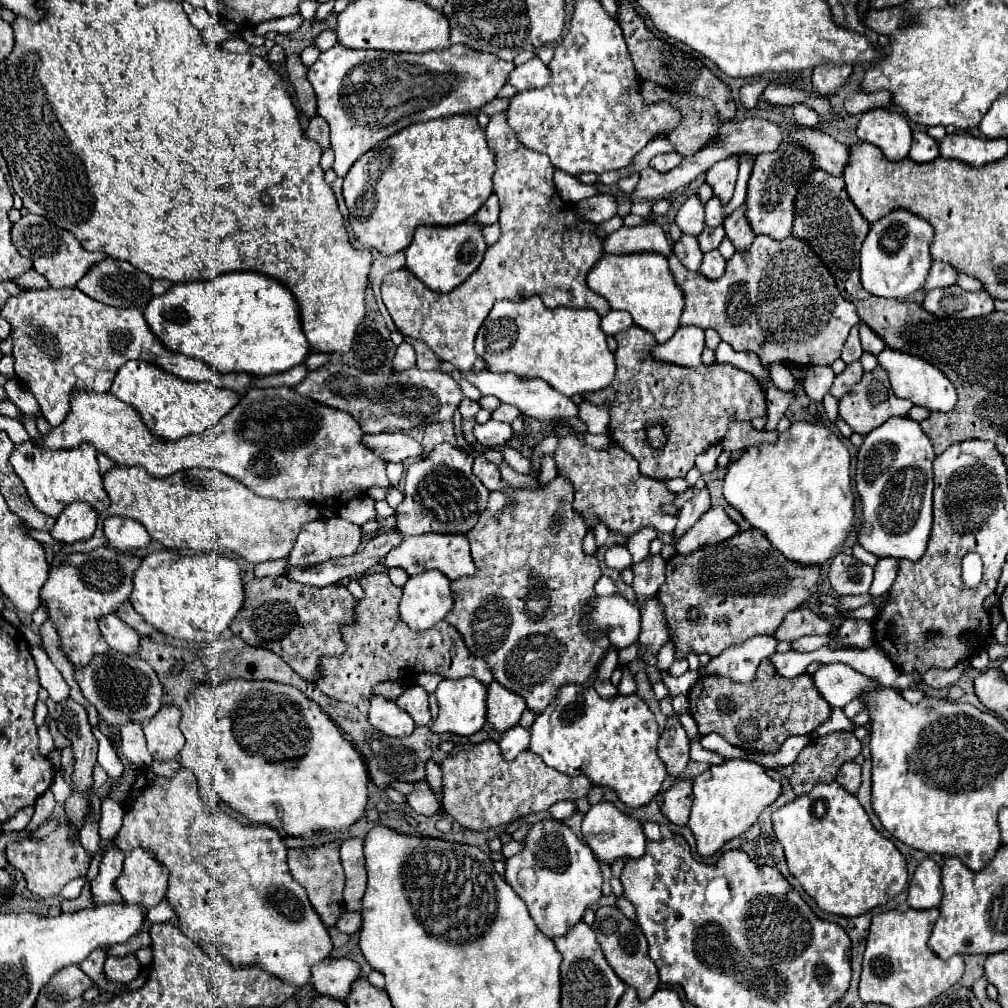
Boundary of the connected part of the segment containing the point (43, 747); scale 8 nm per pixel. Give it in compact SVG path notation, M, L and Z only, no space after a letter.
M46 725L38 728L39 737L39 752L47 756L51 751L54 750L54 740Z

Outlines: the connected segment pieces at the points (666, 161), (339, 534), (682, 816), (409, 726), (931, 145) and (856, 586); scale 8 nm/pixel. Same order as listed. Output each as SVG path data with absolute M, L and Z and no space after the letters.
M676 152L674 154L658 154L650 160L650 168L654 168L660 174L666 174L672 168L676 168L680 164L680 160L682 160L682 156L678 156Z
M332 516L332 518L320 518L316 522L308 522L302 526L300 534L298 534L298 540L296 540L296 546L294 550L288 554L288 560L286 560L286 568L284 568L284 574L290 572L292 568L310 568L310 566L316 566L316 564L322 564L326 560L332 560L332 558L342 558L342 556L350 556L354 552L358 552L360 548L360 526L340 518L340 516Z
M678 778L674 786L662 794L660 810L672 824L686 826L690 804L692 804L692 782Z
M374 696L370 700L368 720L386 736L410 736L416 726L406 712L402 712L392 700L386 700L382 696Z
M916 132L908 156L920 164L932 162L934 158L938 158L938 142L934 138L930 138L926 132Z
M836 554L830 564L830 584L834 590L850 592L850 590L870 590L872 584L872 568L858 562L854 556Z

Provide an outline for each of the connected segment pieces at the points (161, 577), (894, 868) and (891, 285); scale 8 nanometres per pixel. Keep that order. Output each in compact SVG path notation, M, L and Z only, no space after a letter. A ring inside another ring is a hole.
M176 550L150 552L142 558L140 568L134 572L132 584L134 588L128 600L132 608L158 632L188 642L210 643L216 640L230 626L230 620L238 614L238 608L242 608L242 600L244 600L244 588L242 588L238 564L232 558L216 556L216 554L180 556Z
M838 782L818 784L810 794L782 806L772 814L772 824L776 838L784 848L790 874L800 882L806 894L816 900L818 908L828 914L838 914L846 918L860 916L876 906L884 906L890 898L900 894L908 882L904 856L888 838L884 838L872 826L856 796L846 792Z
M894 210L874 222L860 250L860 282L866 292L882 298L904 300L922 290L932 258L930 242L934 230L930 224L906 210Z

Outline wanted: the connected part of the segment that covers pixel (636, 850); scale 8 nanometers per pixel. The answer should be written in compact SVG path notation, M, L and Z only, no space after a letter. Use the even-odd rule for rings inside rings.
M596 804L590 808L590 812L582 820L582 840L590 846L594 856L604 862L612 864L618 858L640 858L644 854L646 846L646 836L642 832L642 824L626 814L622 814L616 806L612 804Z

